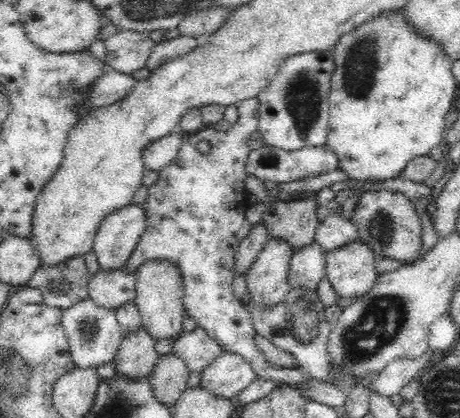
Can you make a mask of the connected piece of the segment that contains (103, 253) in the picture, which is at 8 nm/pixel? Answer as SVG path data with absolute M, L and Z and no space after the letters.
M128 203L107 215L99 225L93 250L102 269L123 267L147 226L143 204Z

